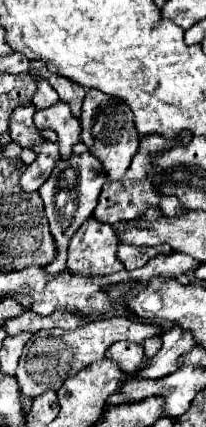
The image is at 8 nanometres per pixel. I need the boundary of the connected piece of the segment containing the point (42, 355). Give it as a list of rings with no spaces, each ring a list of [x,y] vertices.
[[[108,318],[108,320],[90,320],[86,326],[76,330],[40,330],[34,334],[34,340],[26,344],[20,364],[16,370],[16,378],[20,384],[20,392],[28,398],[36,398],[38,394],[46,390],[58,390],[68,376],[74,376],[74,372],[86,368],[86,364],[98,362],[104,358],[104,352],[110,348],[110,344],[118,340],[130,340],[142,344],[148,336],[160,334],[160,326],[140,322],[134,318]]]

